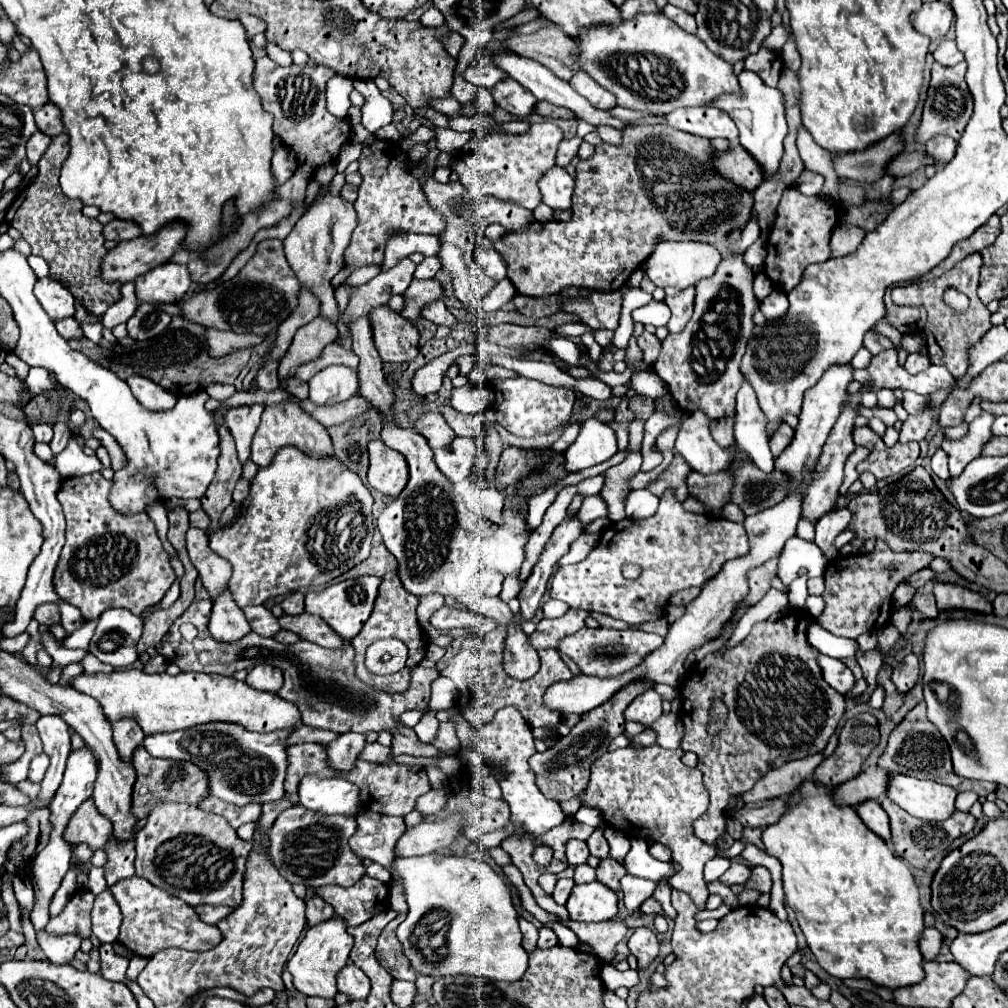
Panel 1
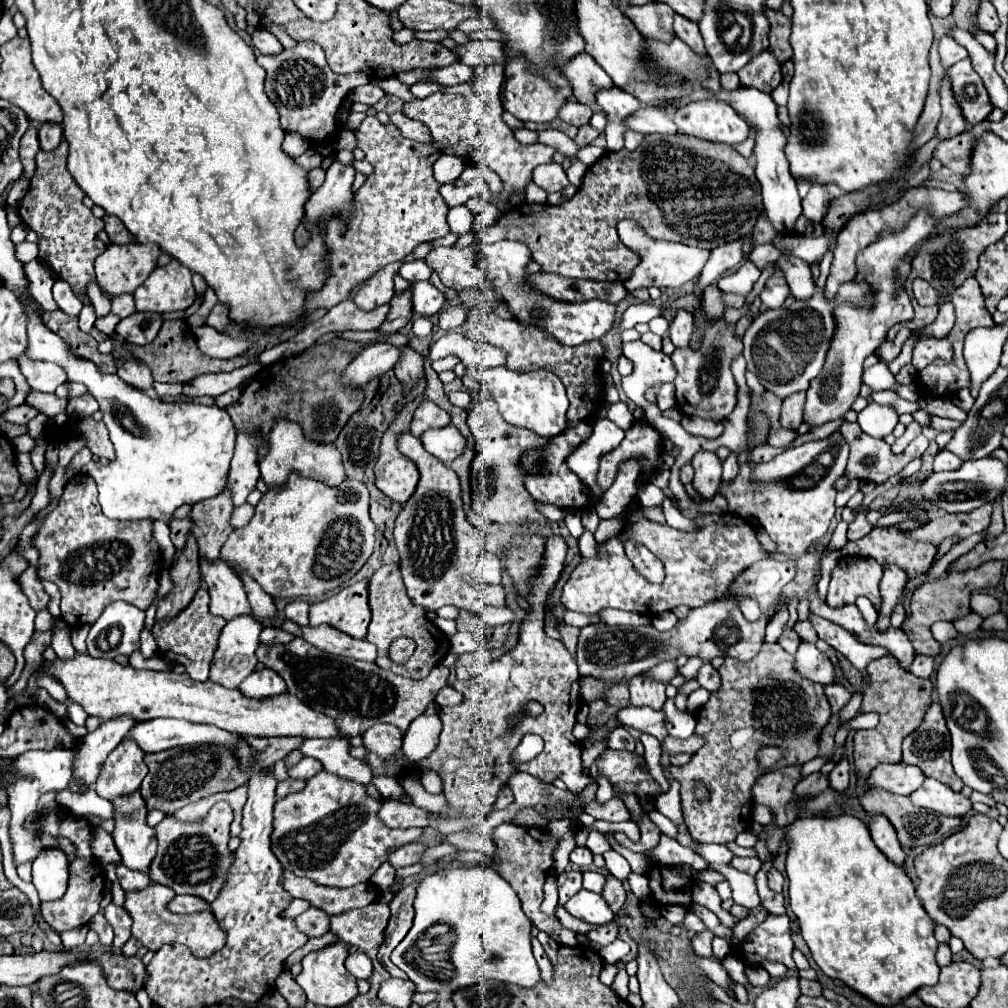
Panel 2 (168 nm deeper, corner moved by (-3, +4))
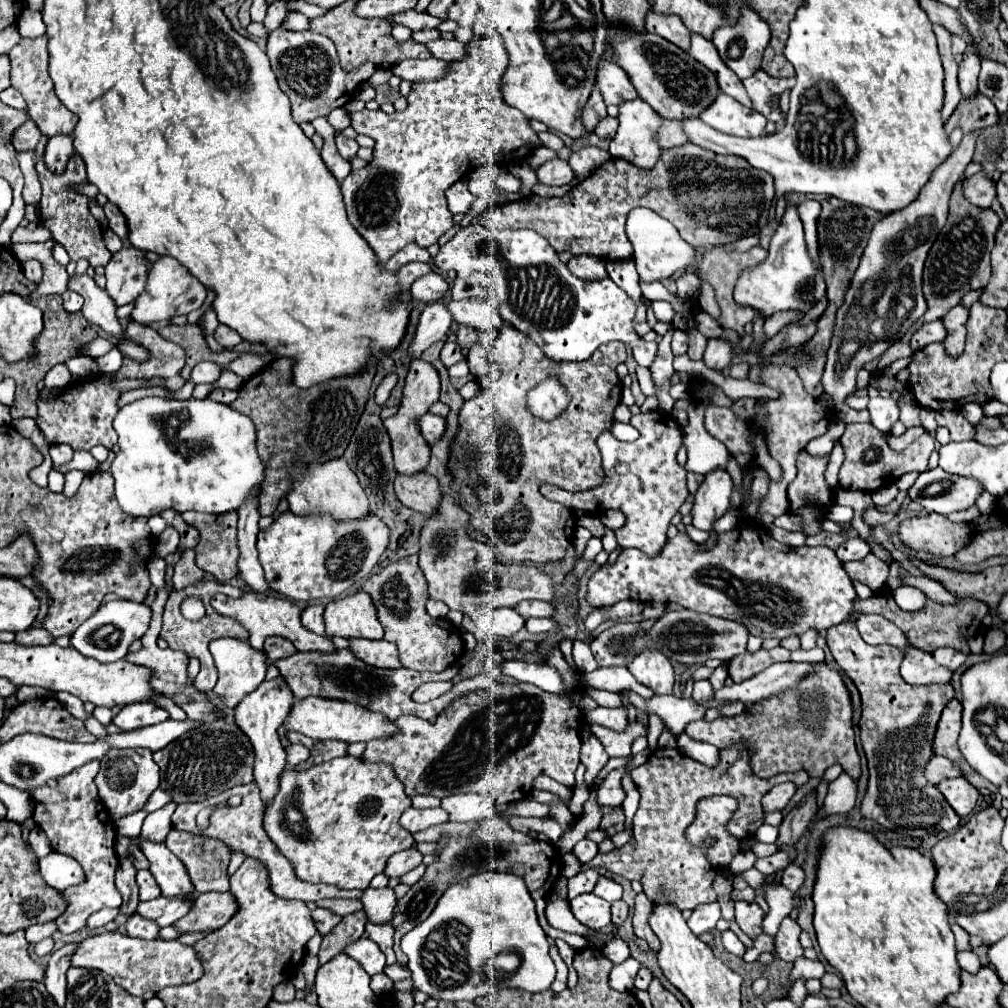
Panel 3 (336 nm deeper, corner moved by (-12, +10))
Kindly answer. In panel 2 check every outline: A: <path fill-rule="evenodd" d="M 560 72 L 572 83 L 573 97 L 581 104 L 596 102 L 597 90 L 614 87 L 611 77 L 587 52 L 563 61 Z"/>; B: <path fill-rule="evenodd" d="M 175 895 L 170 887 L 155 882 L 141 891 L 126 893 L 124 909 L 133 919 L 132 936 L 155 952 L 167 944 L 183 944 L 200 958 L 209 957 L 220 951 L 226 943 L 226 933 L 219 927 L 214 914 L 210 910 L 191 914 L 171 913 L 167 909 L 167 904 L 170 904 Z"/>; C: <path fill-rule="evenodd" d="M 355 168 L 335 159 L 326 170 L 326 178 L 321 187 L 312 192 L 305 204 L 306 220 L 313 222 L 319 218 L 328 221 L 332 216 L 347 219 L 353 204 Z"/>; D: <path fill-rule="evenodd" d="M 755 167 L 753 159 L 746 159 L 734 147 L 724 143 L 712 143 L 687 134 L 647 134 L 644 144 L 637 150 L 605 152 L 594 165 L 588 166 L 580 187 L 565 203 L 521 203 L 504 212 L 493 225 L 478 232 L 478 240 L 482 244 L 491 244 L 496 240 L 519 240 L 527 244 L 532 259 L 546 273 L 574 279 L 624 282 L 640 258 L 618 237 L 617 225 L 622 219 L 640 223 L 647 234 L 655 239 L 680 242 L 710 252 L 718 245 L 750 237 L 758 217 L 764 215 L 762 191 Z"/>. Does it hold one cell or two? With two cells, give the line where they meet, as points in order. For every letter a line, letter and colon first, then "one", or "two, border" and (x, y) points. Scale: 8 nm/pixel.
A: one
B: one
C: one
D: one

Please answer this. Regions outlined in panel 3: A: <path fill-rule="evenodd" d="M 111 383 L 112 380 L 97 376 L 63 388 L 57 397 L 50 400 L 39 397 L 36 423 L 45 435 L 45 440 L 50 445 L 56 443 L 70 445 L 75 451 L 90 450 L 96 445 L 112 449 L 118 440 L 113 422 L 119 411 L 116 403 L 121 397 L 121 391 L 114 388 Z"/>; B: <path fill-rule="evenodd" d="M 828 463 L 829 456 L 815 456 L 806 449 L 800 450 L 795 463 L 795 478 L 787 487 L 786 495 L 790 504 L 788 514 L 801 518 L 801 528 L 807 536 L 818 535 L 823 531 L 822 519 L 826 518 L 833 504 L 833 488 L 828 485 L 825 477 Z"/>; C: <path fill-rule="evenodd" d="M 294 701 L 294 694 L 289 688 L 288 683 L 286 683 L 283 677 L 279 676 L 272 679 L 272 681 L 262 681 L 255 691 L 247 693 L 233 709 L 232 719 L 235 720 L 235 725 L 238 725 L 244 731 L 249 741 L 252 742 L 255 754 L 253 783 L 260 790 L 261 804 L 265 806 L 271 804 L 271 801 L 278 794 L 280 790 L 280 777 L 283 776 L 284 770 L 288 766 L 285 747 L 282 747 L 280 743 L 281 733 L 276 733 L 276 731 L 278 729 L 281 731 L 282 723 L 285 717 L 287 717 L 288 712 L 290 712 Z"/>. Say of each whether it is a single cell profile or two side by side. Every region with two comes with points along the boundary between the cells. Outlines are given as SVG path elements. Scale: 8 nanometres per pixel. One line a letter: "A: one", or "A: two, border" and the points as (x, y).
A: one
B: one
C: one

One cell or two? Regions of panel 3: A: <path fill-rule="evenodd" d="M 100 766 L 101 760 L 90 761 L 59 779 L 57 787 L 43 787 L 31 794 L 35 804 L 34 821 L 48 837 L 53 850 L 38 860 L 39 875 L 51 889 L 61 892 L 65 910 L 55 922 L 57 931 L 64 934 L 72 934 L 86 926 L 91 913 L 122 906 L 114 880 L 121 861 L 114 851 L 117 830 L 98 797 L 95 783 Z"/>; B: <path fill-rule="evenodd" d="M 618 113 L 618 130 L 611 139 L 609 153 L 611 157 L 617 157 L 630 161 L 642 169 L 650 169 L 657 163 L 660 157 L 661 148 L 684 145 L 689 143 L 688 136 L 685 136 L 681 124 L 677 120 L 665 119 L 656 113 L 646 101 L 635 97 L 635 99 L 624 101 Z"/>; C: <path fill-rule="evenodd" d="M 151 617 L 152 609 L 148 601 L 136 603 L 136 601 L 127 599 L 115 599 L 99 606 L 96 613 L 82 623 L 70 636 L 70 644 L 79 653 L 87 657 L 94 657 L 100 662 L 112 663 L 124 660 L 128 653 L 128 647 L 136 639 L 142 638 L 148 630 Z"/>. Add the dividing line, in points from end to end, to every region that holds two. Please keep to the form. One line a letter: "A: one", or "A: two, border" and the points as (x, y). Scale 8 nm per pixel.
A: two, border (53, 851), (71, 856), (84, 874), (81, 882), (61, 892)
B: two, border (663, 118), (654, 133), (654, 139), (661, 147)
C: one

